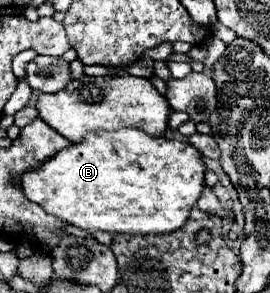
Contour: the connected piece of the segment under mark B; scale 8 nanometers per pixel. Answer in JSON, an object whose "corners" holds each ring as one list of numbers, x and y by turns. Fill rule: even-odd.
{"corners":[[141,129,91,131,85,133,83,141,59,151,41,167,25,171,21,177,21,189,29,201,41,205,49,215,89,233,107,231,113,235,161,235,173,233,185,225,197,199,197,193,193,191,203,191,205,187,203,173,205,165,201,161,201,153,187,141,153,137]]}

